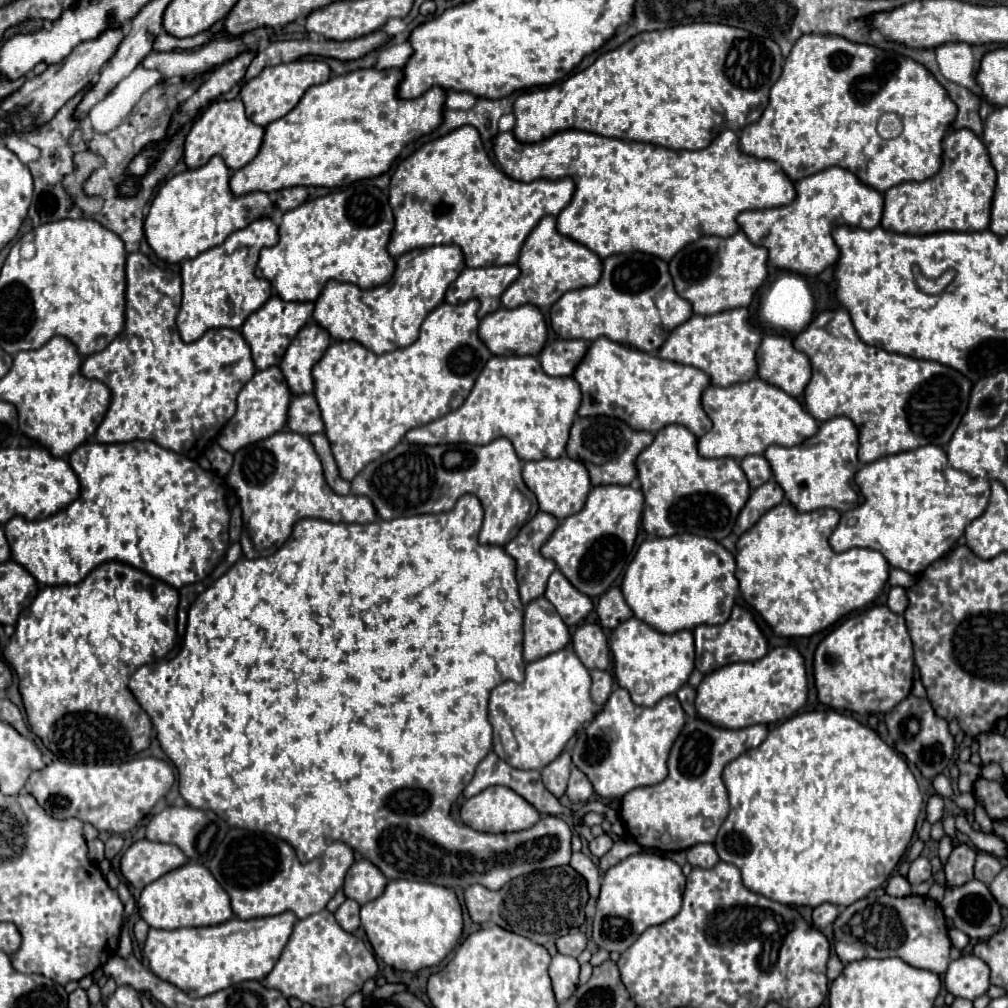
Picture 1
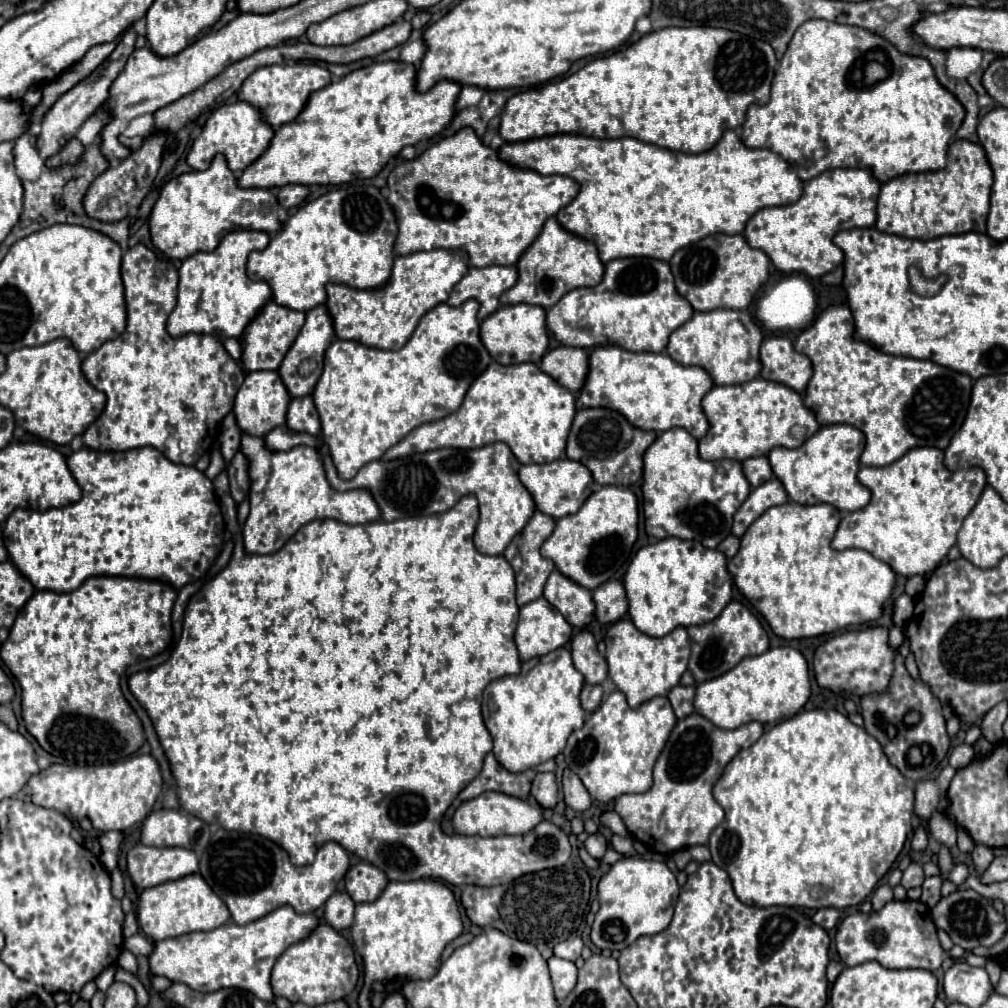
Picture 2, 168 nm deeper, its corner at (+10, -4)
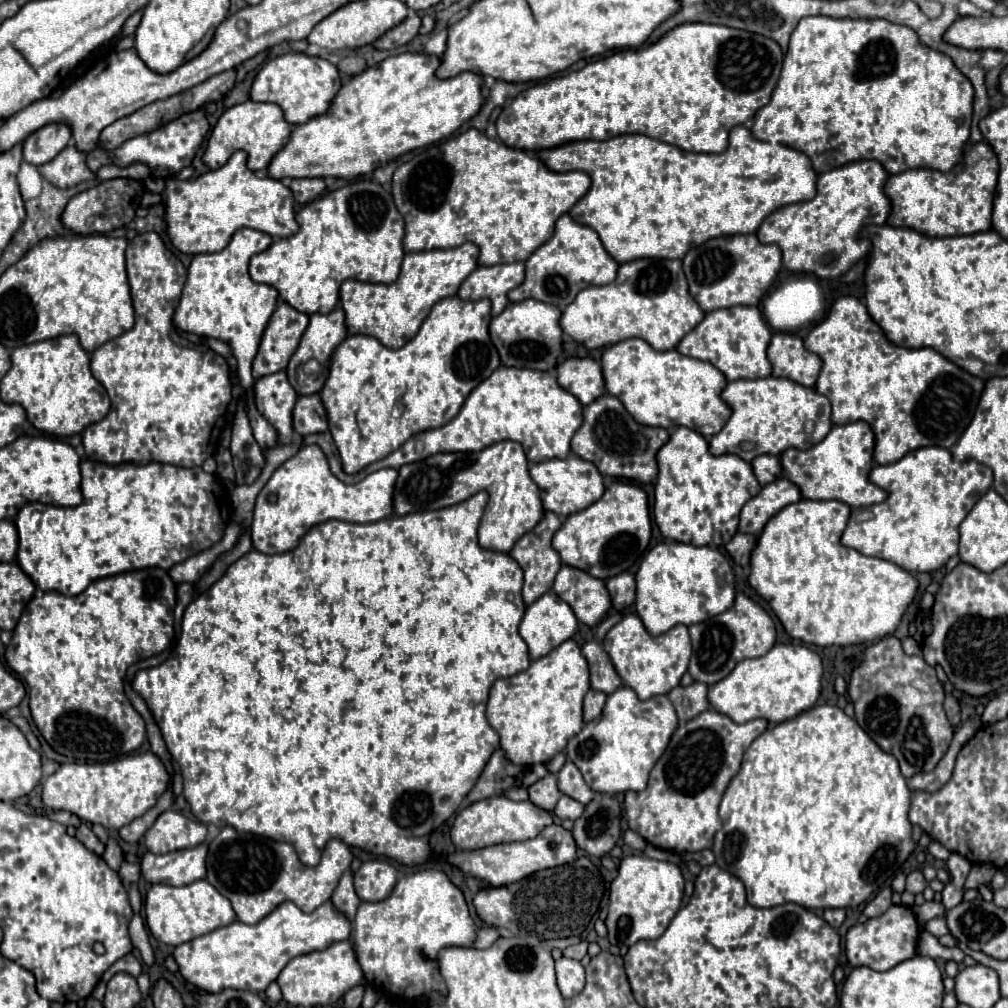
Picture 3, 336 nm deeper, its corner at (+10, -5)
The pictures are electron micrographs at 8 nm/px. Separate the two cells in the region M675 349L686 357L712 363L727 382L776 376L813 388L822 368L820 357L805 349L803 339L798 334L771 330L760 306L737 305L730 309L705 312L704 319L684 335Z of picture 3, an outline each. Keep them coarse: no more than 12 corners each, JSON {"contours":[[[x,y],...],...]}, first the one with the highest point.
{"contours":[[[762,307],[705,312],[675,349],[727,382],[769,377]],[[774,332],[771,376],[815,387],[821,359],[798,334]]]}

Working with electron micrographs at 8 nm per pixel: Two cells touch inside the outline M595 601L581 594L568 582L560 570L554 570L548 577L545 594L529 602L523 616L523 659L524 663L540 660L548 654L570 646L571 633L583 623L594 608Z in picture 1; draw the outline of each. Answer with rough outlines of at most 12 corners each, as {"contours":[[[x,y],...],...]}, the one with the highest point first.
{"contours":[[[558,569],[543,596],[570,630],[585,621],[595,604]],[[545,596],[524,609],[524,663],[570,646],[572,630]]]}

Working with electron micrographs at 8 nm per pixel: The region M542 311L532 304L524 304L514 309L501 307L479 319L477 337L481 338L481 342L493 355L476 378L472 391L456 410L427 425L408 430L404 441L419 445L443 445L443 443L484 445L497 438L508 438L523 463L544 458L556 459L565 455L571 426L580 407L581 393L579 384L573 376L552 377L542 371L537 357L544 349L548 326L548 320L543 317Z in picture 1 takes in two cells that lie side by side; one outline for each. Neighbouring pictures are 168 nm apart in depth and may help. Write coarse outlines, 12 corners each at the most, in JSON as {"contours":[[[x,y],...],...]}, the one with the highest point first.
{"contours":[[[532,304],[479,319],[477,337],[499,356],[540,355],[548,320]],[[492,355],[461,406],[404,441],[508,438],[523,463],[565,455],[574,377]]]}

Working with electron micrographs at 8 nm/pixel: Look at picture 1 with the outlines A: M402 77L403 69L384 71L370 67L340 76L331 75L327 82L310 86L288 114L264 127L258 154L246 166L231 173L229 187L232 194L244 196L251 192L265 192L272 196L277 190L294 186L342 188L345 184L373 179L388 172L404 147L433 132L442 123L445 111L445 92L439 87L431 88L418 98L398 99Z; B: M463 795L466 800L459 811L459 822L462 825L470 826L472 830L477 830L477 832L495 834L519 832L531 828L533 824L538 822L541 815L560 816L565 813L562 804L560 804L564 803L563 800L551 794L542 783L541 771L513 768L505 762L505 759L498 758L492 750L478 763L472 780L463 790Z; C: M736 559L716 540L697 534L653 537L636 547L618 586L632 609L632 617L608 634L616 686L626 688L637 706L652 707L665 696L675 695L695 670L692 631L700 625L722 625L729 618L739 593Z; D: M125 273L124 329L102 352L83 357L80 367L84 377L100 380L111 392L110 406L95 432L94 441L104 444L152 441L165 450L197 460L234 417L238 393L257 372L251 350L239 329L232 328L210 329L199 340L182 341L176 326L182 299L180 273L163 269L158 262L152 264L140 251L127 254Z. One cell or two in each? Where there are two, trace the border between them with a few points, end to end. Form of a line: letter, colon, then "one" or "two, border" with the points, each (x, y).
A: one
B: two, border (466, 799), (489, 785), (505, 785), (521, 795), (540, 815)
C: two, border (632, 615), (663, 633), (671, 633), (680, 629), (691, 631)
D: one

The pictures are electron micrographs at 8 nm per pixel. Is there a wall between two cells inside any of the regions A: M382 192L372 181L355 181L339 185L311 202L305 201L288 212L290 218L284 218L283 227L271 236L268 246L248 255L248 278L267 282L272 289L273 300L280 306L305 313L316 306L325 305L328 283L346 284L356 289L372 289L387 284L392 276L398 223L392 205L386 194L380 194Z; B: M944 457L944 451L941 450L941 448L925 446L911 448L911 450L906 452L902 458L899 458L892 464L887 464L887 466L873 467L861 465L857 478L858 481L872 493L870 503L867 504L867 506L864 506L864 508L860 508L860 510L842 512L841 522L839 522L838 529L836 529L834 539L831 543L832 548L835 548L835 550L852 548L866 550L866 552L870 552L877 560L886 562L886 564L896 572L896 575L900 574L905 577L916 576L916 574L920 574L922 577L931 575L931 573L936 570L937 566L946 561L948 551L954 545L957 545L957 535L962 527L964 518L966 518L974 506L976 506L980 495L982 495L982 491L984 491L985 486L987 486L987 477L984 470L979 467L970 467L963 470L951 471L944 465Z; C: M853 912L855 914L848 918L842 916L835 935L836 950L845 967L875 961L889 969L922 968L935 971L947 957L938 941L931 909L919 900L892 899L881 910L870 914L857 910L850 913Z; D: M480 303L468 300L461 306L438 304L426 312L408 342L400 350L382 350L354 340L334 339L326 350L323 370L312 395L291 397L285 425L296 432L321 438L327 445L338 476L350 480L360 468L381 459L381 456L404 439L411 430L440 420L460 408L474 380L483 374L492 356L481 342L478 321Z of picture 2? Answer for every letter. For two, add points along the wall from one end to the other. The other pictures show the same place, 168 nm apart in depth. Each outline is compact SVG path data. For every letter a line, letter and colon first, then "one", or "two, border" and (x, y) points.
A: one
B: one
C: one
D: two, border (312, 395), (319, 417), (321, 434)

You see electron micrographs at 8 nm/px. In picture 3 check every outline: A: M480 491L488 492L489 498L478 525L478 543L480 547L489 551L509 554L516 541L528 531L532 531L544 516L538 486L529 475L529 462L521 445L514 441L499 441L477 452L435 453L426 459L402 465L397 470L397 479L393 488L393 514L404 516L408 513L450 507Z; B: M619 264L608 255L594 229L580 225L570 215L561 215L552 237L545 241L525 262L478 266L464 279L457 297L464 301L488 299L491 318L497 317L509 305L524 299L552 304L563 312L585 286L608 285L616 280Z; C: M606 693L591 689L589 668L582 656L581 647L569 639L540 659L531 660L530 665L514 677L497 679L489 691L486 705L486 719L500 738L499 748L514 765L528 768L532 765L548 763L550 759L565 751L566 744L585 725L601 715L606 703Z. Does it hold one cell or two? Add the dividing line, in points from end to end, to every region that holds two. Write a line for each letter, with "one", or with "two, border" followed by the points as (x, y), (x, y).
A: one
B: two, border (525, 262), (523, 280), (506, 294), (509, 301)
C: two, border (590, 687), (585, 692), (582, 700), (582, 720), (584, 722)

